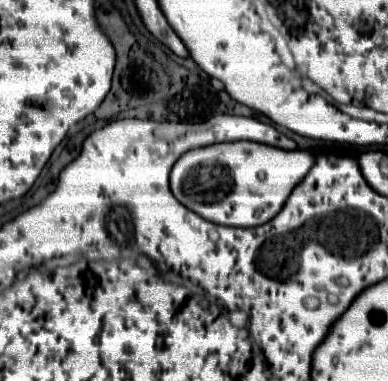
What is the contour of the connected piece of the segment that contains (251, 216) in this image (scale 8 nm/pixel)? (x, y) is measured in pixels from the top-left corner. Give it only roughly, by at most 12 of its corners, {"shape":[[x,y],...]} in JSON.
{"shape":[[258,142],[186,152],[172,194],[208,222],[272,220],[316,156]]}

